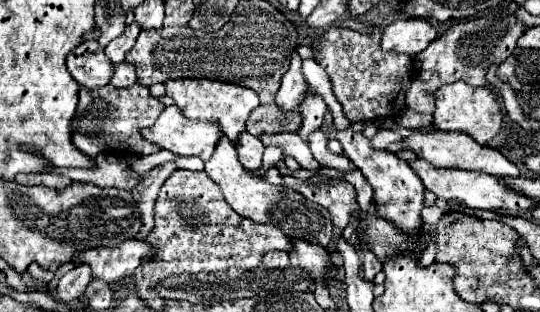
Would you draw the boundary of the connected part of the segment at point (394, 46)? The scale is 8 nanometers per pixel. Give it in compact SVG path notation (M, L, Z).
M406 19L390 23L380 39L380 47L384 51L406 53L410 57L424 51L436 39L436 29L424 19Z

